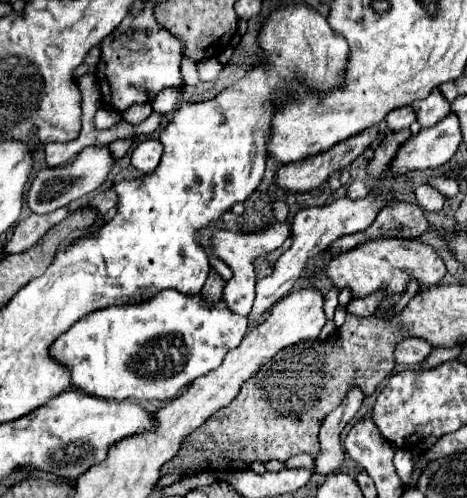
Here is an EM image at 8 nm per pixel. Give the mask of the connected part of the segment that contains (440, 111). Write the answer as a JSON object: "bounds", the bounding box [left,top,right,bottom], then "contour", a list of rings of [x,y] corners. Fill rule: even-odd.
{"bounds":[412,89,450,127],"contour":[[[432,89],[432,93],[426,99],[414,101],[412,109],[418,115],[418,123],[422,127],[434,127],[438,121],[442,121],[450,113],[450,103],[444,99],[440,89]]]}

